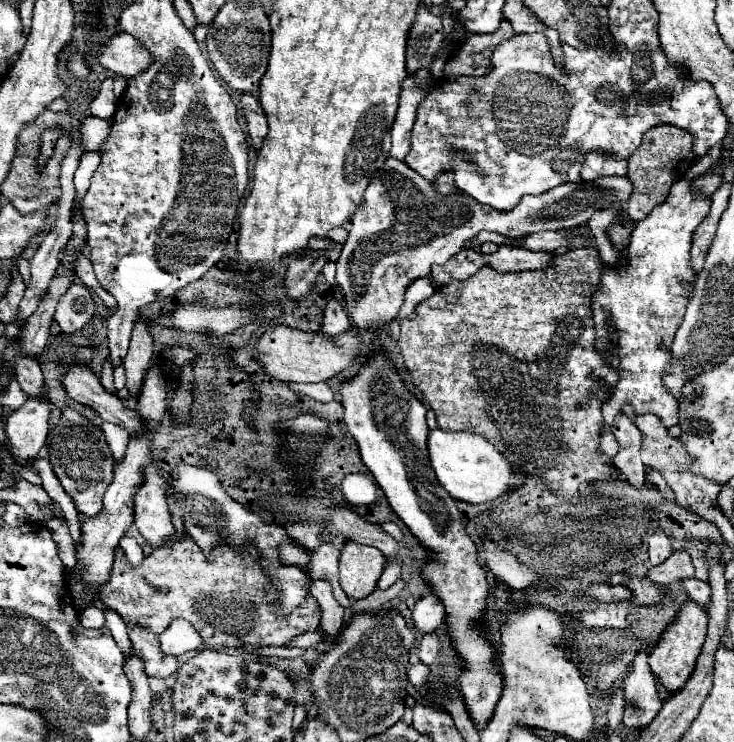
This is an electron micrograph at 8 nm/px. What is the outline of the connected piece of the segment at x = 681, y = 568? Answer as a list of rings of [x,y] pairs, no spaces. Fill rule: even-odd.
[[[675,551],[675,555],[671,555],[667,561],[647,571],[647,579],[661,585],[671,583],[681,577],[693,577],[693,565],[687,551]]]

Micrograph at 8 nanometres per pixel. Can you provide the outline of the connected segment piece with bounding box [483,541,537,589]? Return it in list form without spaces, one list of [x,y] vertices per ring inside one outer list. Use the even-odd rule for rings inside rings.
[[[487,541],[485,543],[485,561],[487,561],[487,567],[501,579],[505,581],[507,585],[515,587],[515,589],[527,589],[531,587],[533,583],[537,583],[537,575],[521,565],[517,561],[517,557],[513,557],[511,553],[505,553],[501,549],[497,549],[495,543]]]

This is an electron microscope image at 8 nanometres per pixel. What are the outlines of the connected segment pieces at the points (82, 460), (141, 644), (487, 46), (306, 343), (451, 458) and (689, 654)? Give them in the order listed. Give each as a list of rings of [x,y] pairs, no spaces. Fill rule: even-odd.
[[[63,407],[61,415],[51,423],[49,439],[47,439],[49,461],[51,461],[53,473],[61,481],[67,495],[75,501],[77,511],[87,517],[93,517],[101,511],[103,496],[113,480],[114,463],[115,461],[119,463],[123,459],[125,447],[129,441],[129,433],[119,425],[103,421],[101,429],[91,419],[87,419],[83,413],[79,413],[75,407]],[[101,429],[105,431],[105,435]],[[107,443],[111,445],[111,449]]]
[[[135,625],[129,629],[129,639],[133,643],[135,653],[141,657],[145,665],[145,673],[149,677],[169,677],[177,671],[179,663],[175,655],[165,655],[159,647],[159,635],[149,627]]]
[[[507,19],[501,21],[499,29],[491,35],[471,35],[467,41],[457,49],[455,57],[451,57],[445,65],[445,77],[453,79],[459,75],[471,75],[481,77],[489,71],[489,59],[493,53],[493,47],[499,45],[505,39],[511,39],[515,35],[511,23]]]
[[[273,325],[269,327],[255,345],[255,359],[261,365],[261,371],[271,375],[279,381],[295,381],[295,383],[309,383],[309,381],[327,381],[329,377],[343,371],[349,361],[357,355],[357,339],[351,335],[339,337],[325,337],[323,333],[305,333],[287,325]]]
[[[429,431],[427,439],[431,467],[441,483],[441,487],[459,501],[467,503],[487,503],[497,499],[499,495],[519,487],[523,483],[525,473],[515,469],[493,445],[489,445],[481,435],[469,431]]]
[[[687,599],[679,607],[679,613],[675,615],[675,619],[665,627],[655,647],[651,649],[649,667],[655,675],[659,675],[659,681],[663,681],[665,689],[671,689],[675,693],[679,687],[685,685],[687,677],[691,675],[691,669],[695,669],[697,655],[707,635],[707,619],[709,619],[707,611],[701,605],[697,605],[693,599]]]

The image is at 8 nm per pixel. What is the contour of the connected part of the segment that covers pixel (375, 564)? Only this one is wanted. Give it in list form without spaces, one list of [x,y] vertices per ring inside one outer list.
[[[347,541],[339,559],[341,587],[349,597],[367,597],[381,577],[385,567],[385,555],[369,545]]]

